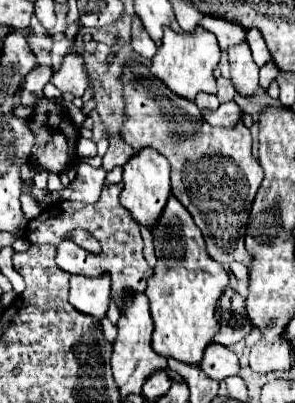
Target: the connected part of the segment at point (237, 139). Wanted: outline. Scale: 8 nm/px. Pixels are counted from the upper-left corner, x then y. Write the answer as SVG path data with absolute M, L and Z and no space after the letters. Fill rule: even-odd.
M131 62L121 78L127 104L121 132L123 140L131 146L155 148L171 162L173 196L189 210L195 224L201 228L207 254L223 266L237 260L249 268L251 254L245 250L243 236L253 198L263 180L263 170L251 154L251 132L243 122L233 130L205 124L195 102L173 94L149 74L147 66ZM133 84L141 86L133 88Z

